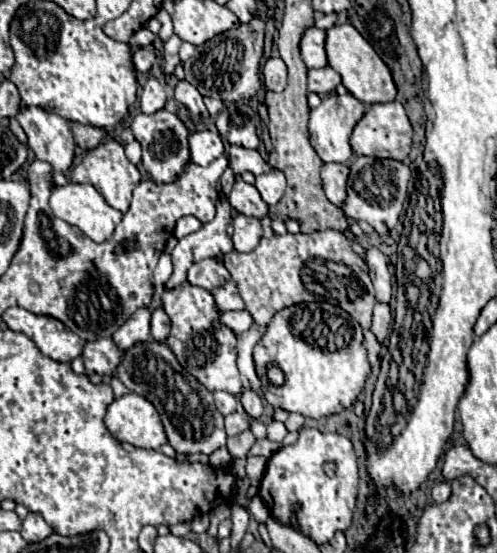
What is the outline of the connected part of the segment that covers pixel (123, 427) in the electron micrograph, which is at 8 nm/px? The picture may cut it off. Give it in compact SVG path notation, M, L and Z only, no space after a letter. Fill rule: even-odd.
M127 393L109 405L105 427L117 441L131 443L139 449L159 449L167 443L157 409L137 393Z

